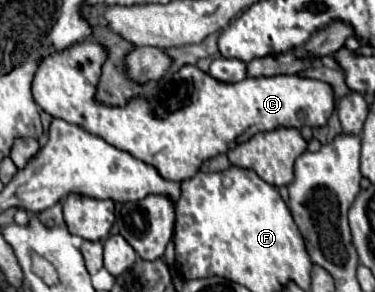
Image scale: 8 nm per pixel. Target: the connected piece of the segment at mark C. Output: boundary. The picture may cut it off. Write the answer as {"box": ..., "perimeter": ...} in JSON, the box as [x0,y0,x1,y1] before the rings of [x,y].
{"box":[33,40,335,182],"perimeter":[[[91,40],[75,42],[61,52],[53,52],[45,56],[39,62],[33,78],[35,102],[47,114],[67,120],[71,124],[83,126],[85,130],[105,138],[109,144],[117,146],[119,150],[125,150],[131,156],[155,166],[163,178],[175,180],[175,182],[193,178],[205,160],[215,158],[219,154],[227,154],[237,144],[243,144],[245,140],[253,138],[257,132],[269,132],[277,128],[301,130],[303,126],[321,128],[321,126],[327,126],[327,120],[335,110],[333,86],[321,80],[311,80],[295,74],[295,76],[271,76],[271,78],[245,78],[237,84],[221,84],[213,80],[209,74],[201,72],[197,66],[183,66],[173,76],[173,82],[165,88],[165,92],[155,102],[131,100],[125,108],[107,108],[93,102],[95,82],[99,78],[103,60],[105,56],[101,46]]]}

